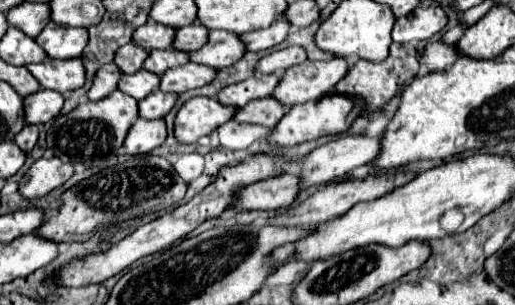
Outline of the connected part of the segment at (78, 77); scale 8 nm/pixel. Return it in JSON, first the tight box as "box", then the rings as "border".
{"box":[27,59,85,93],"border":[[[45,59],[43,63],[27,65],[27,69],[37,77],[41,87],[53,89],[59,93],[71,93],[85,83],[85,65],[81,59],[65,59],[65,61],[55,61],[55,59]]]}

